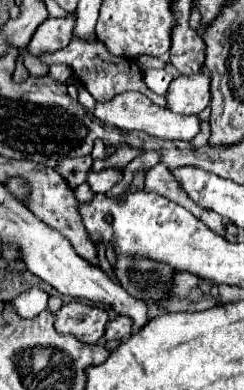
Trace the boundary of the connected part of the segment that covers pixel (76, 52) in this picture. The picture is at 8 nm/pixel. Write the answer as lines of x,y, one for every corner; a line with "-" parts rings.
74,38
66,48
58,50
54,54
44,54
44,56
40,56
40,60
46,62
48,66
58,64
58,62
68,64
74,70
76,80
80,80
86,86
86,90
96,98
96,102
108,102
108,100
112,100
114,96
118,96
122,92
134,90
134,92
148,94
148,98
154,104
166,106
166,100
162,96
148,90
148,86
142,80
142,70
138,68
138,64
134,64
132,60
120,58
120,56
112,56
100,40
78,40
78,38

